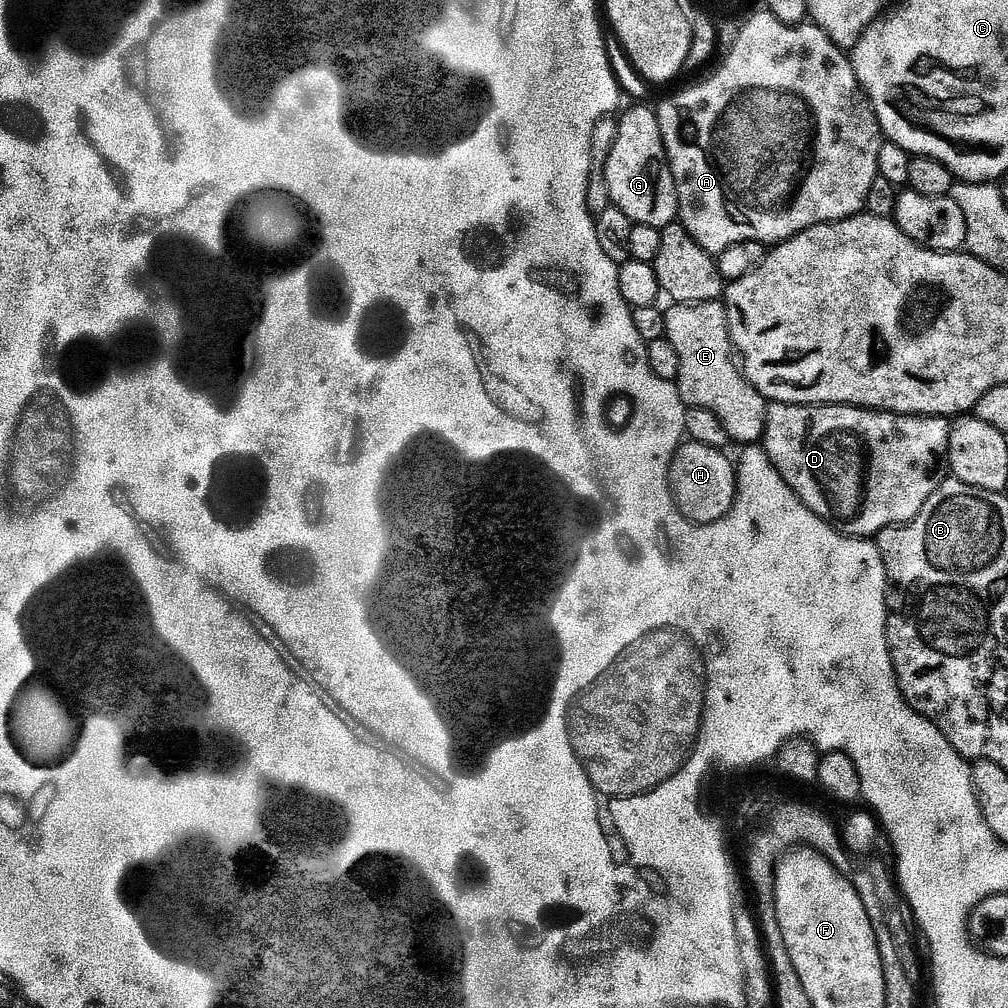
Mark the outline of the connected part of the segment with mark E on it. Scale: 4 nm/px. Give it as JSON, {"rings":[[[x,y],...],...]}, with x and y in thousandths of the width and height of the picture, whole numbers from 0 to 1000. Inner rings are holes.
{"rings":[[[714,298],[691,302],[671,300],[660,309],[662,337],[673,347],[673,371],[669,378],[680,402],[699,405],[720,423],[723,438],[746,440],[757,438],[763,398],[738,372],[735,362],[726,358],[728,346],[722,329],[722,308]]]}

